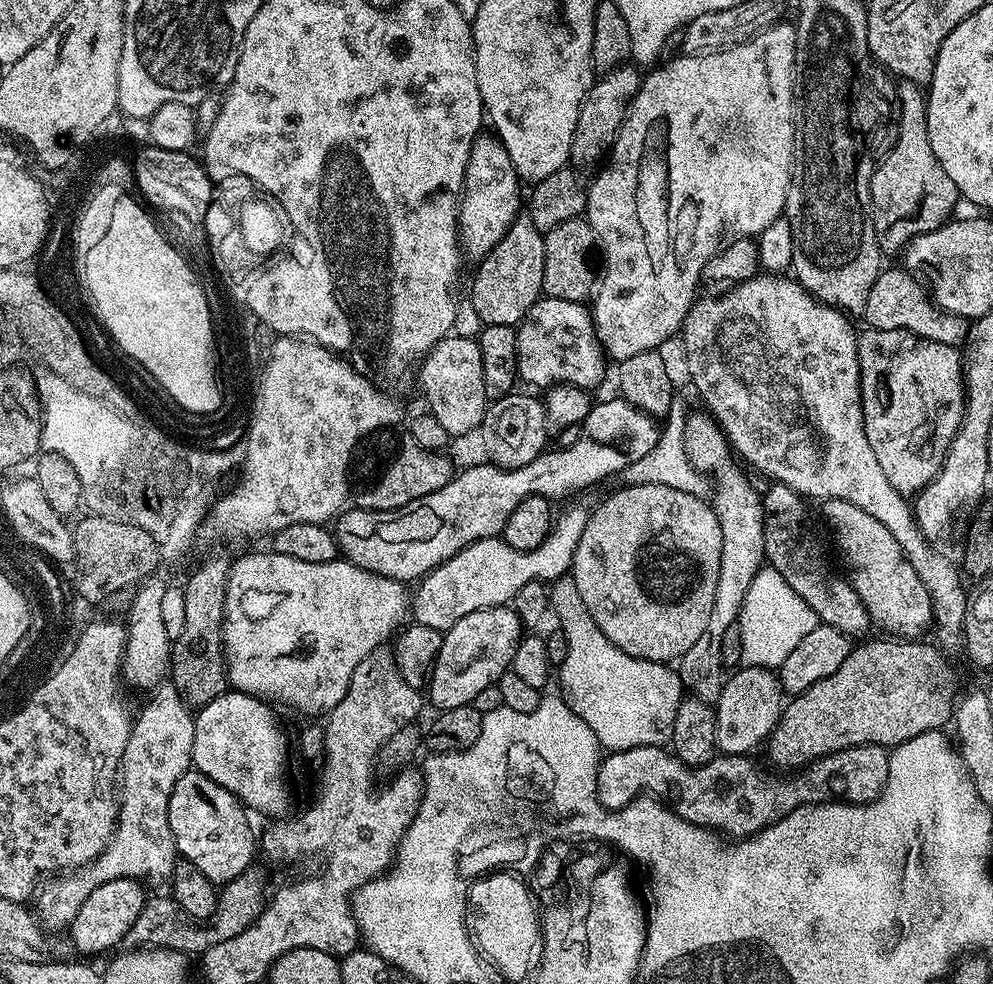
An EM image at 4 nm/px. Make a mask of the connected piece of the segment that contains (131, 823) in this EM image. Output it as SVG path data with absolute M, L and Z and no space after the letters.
M171 682L160 684L149 696L152 697L145 702L144 709L132 721L130 738L120 759L118 815L110 842L98 858L83 868L49 875L39 885L34 896L34 916L45 929L67 929L82 902L106 882L130 878L151 885L171 877L178 853L174 834L170 834L170 794L178 778L193 767L196 718L188 701Z

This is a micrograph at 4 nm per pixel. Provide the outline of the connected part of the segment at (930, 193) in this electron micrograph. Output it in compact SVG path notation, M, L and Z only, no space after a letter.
M901 83L896 88L896 100L900 104L898 136L894 146L885 152L872 169L870 194L874 230L885 257L903 253L916 235L934 231L947 224L956 208L958 193L950 174L942 170L934 146L930 146L928 133L928 98L919 84Z

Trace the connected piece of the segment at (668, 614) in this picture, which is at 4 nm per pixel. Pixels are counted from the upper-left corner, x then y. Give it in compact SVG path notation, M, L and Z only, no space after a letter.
M630 484L627 486L620 486L620 489L618 489L617 492L610 493L596 509L593 507L591 511L589 511L588 521L586 522L586 530L582 530L582 538L578 538L578 550L574 550L574 558L572 559L570 575L572 581L574 582L574 586L578 586L578 594L582 594L582 602L586 606L586 610L592 615L594 622L602 630L602 634L606 634L606 638L610 638L610 642L614 642L614 646L618 646L618 650L622 650L634 658L642 658L643 660L676 662L684 657L686 650L690 650L690 646L694 646L694 642L698 642L698 638L702 638L702 630L706 630L706 622L710 622L710 610L714 610L714 590L718 590L718 566L722 566L722 526L718 526L716 512L712 509L711 503L709 503L705 497L695 496L694 494L686 494L686 490L674 490L670 486Z

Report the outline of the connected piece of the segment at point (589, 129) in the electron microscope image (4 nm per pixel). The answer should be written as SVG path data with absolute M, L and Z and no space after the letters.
M625 62L614 71L603 73L586 94L586 98L582 102L582 110L578 114L578 126L574 134L570 157L571 163L577 169L588 168L591 164L596 163L599 165L612 145L615 144L616 135L620 133L620 128L624 124L624 114L628 111L628 105L634 93L640 89L642 79L642 72L631 68L630 65L631 63Z

